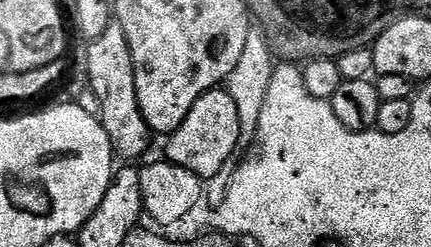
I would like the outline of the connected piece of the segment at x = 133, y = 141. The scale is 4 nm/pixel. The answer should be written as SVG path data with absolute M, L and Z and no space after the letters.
M111 24L104 36L93 39L86 50L86 82L100 100L98 121L114 149L115 159L126 164L134 161L150 146L152 131L140 112L140 104L136 96L136 72L132 64L132 52L128 48L128 36L124 36L122 27Z

